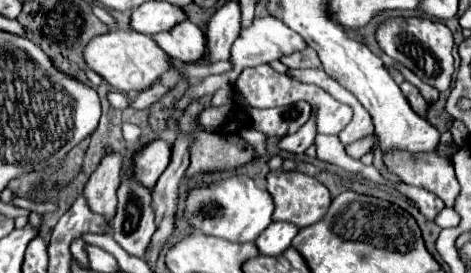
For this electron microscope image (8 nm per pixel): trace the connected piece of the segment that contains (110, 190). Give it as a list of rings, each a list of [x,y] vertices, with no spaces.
[[[108,154],[94,170],[84,188],[88,208],[94,214],[108,218],[108,222],[112,222],[116,214],[116,190],[120,186],[120,170],[122,170],[122,156]]]

